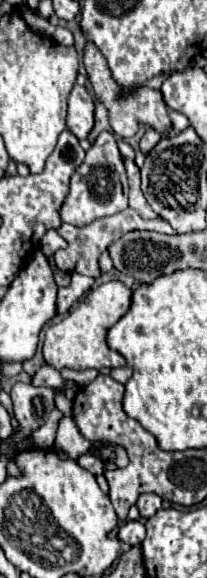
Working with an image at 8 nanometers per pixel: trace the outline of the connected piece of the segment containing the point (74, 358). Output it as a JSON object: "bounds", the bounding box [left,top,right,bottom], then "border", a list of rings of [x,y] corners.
{"bounds":[43,281,131,371],"border":[[[107,281],[87,293],[79,301],[71,313],[61,319],[59,323],[51,325],[45,333],[45,343],[43,343],[43,355],[49,365],[55,369],[75,369],[75,371],[85,371],[85,369],[101,369],[101,367],[123,367],[125,357],[119,355],[117,351],[109,349],[105,337],[107,331],[129,311],[131,307],[131,289],[125,287],[121,281]]]}

